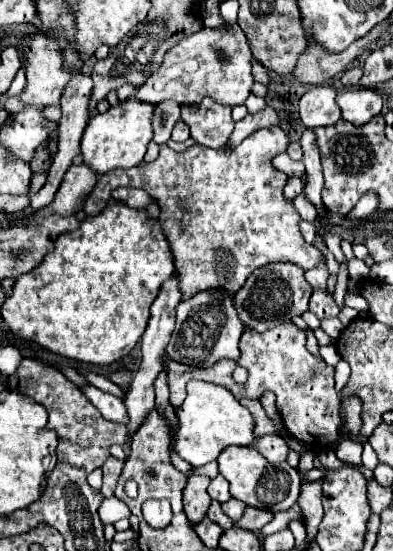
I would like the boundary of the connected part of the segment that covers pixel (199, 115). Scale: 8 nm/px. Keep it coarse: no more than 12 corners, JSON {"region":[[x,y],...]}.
{"region":[[211,99],[181,107],[195,143],[223,147],[235,127],[231,109]]}

